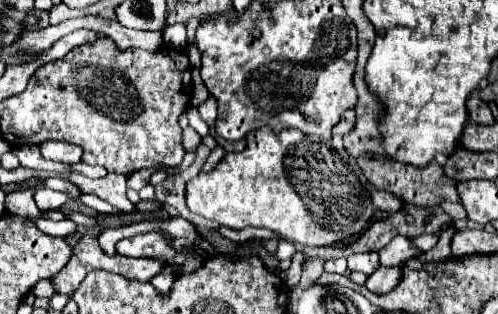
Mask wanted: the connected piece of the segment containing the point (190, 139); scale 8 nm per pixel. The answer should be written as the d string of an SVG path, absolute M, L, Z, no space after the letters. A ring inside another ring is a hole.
M191 127L183 129L183 149L185 151L195 151L199 147L199 143L201 143L201 137Z

